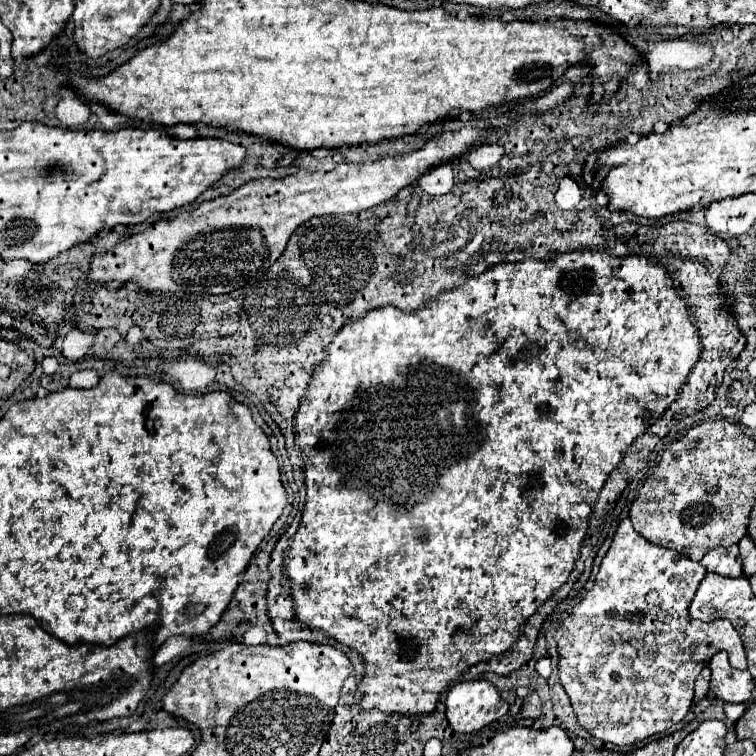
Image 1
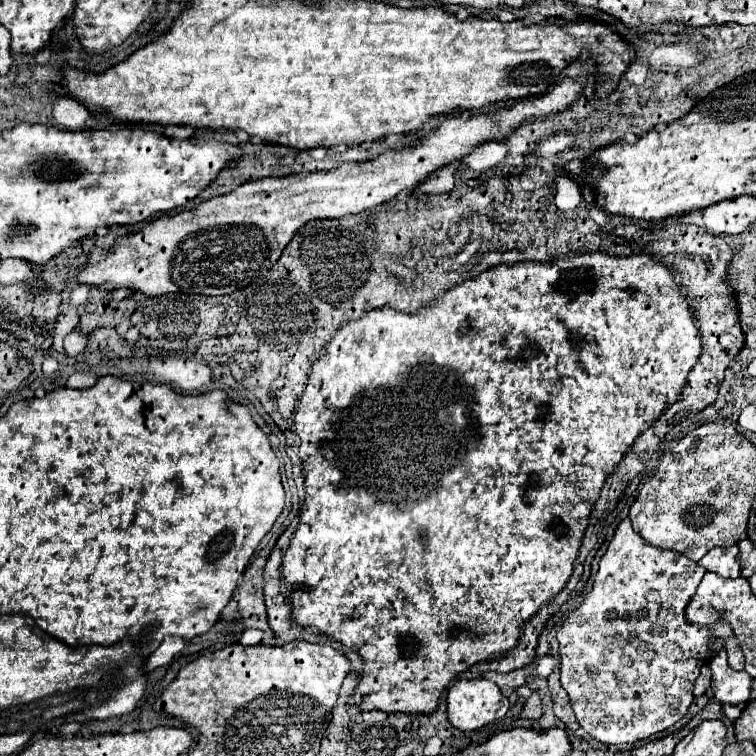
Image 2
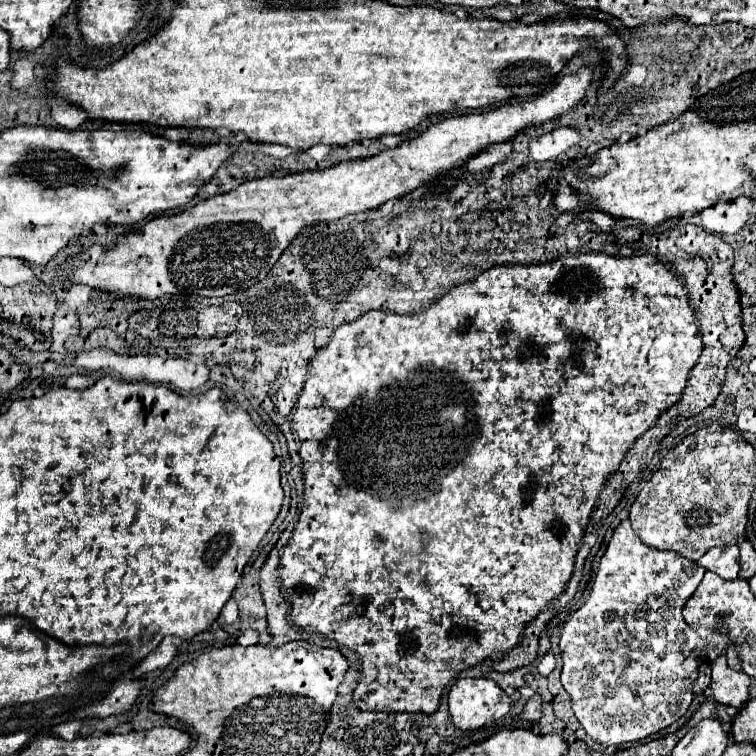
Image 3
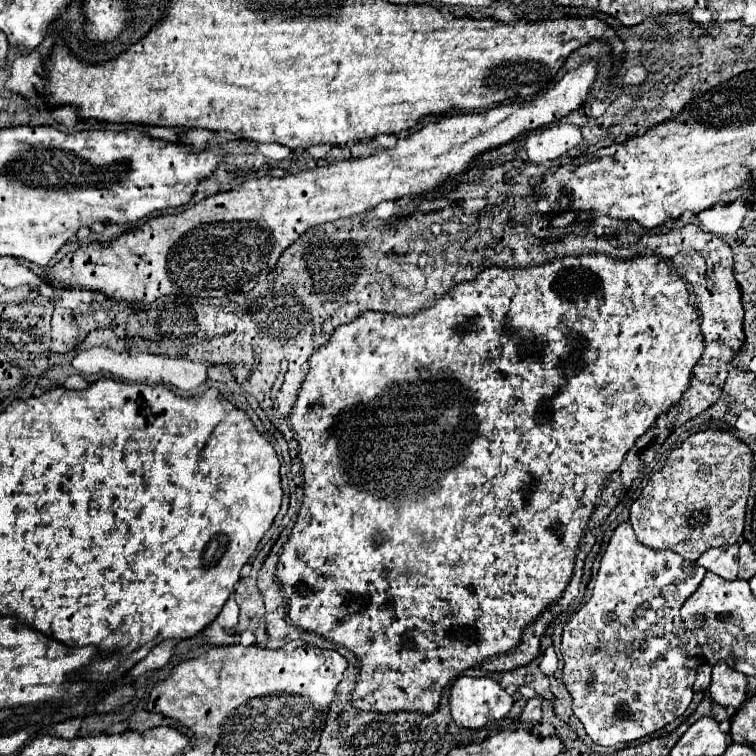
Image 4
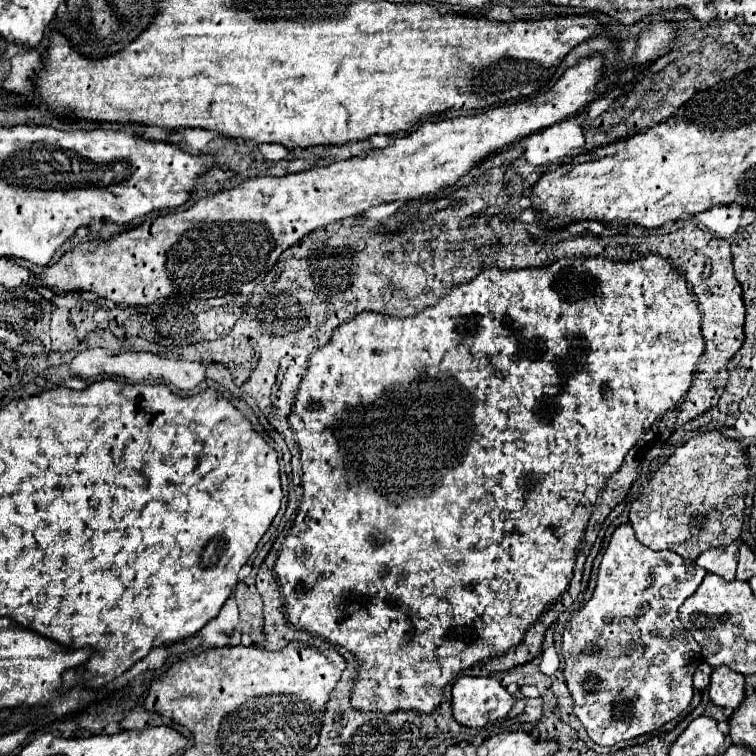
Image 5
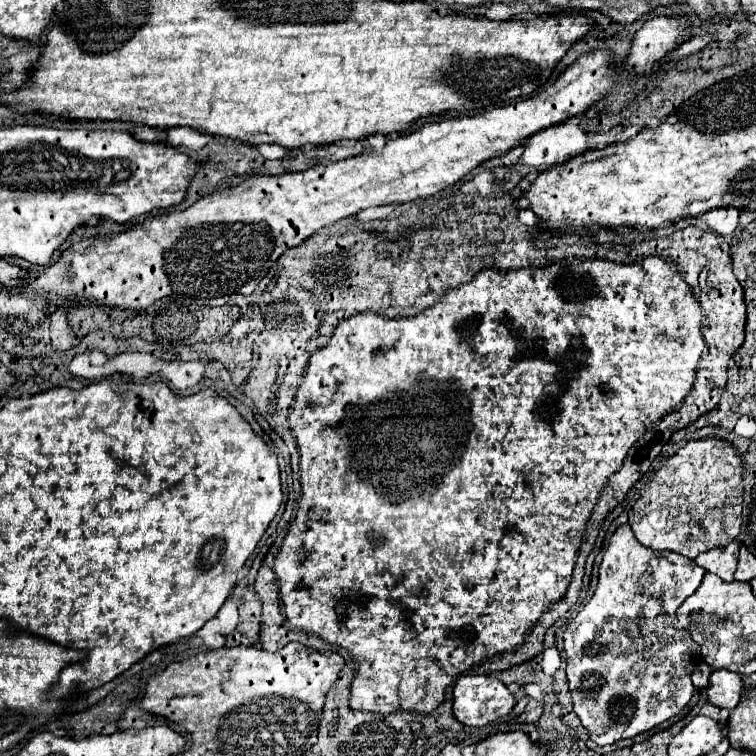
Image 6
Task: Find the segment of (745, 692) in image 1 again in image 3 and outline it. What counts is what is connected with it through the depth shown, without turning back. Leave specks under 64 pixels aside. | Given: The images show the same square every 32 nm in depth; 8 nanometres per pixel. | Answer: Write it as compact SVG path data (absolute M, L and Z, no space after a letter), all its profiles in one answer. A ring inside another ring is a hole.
M718 656L712 664L712 698L718 704L728 704L740 708L748 702L750 678L744 672L736 672L726 664L726 656Z

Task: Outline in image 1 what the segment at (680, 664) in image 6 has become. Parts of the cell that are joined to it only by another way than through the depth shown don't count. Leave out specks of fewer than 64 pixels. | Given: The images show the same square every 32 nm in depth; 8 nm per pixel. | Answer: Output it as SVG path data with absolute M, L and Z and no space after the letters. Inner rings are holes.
M630 518L620 522L592 590L572 608L554 632L560 682L570 696L578 722L592 736L618 746L634 746L678 724L692 706L696 676L720 650L728 652L732 668L748 668L742 640L728 620L720 618L704 624L690 618L688 608L704 574L706 570L700 562L694 562L676 550L656 546L640 536L632 528Z

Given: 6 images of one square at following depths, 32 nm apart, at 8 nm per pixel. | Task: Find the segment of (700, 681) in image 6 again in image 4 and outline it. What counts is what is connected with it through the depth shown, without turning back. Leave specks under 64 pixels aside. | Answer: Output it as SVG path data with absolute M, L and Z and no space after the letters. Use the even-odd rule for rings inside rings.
M700 664L698 668L698 676L696 676L696 682L694 682L694 692L702 692L710 686L710 664Z

